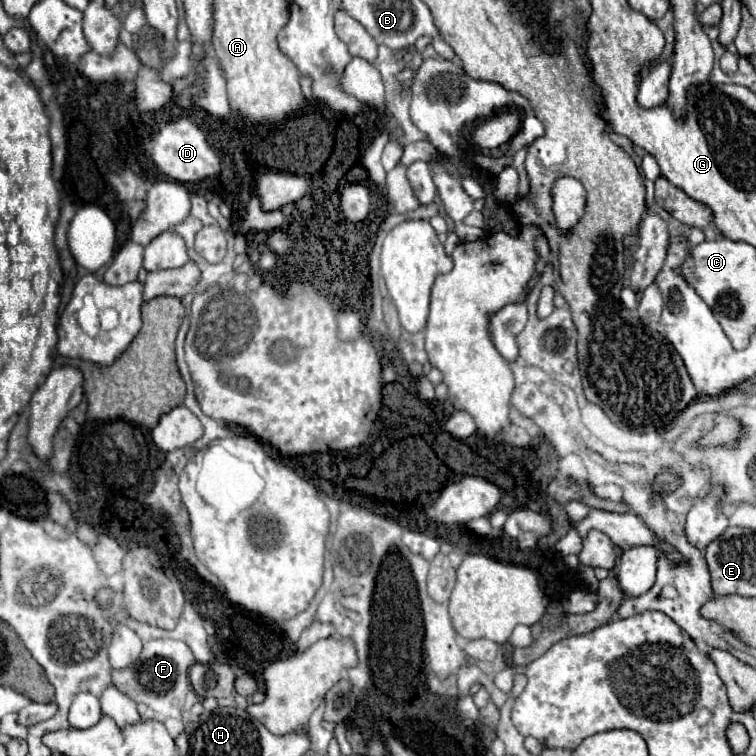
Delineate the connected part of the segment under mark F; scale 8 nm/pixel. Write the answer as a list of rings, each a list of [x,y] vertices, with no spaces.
[[[154,639],[146,641],[144,649],[138,657],[138,661],[126,669],[112,669],[112,685],[120,689],[124,695],[128,695],[136,703],[144,703],[156,713],[158,721],[164,721],[168,717],[180,719],[186,693],[190,689],[188,669],[194,665],[194,655],[190,647],[182,641],[174,639]]]

